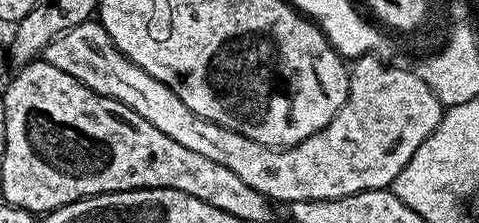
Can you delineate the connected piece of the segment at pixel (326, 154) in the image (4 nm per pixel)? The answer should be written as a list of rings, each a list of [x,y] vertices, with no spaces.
[[[89,20],[62,32],[50,44],[46,44],[42,55],[43,61],[54,64],[66,76],[74,76],[86,88],[98,92],[107,98],[118,100],[126,104],[142,120],[150,120],[158,132],[170,136],[170,140],[182,144],[190,152],[198,152],[206,156],[206,160],[214,160],[214,164],[222,164],[222,168],[230,168],[254,192],[262,192],[273,203],[287,204],[289,202],[301,202],[302,200],[326,200],[327,198],[341,198],[367,190],[382,190],[391,187],[392,181],[404,168],[411,156],[417,151],[427,137],[431,136],[440,126],[442,117],[442,105],[436,98],[435,92],[418,77],[411,69],[403,70],[400,66],[389,64],[374,53],[366,53],[356,58],[351,63],[348,75],[348,95],[342,104],[342,108],[314,136],[302,140],[293,146],[267,146],[258,144],[230,128],[222,128],[186,108],[182,100],[162,80],[154,80],[150,72],[142,72],[138,64],[134,64],[110,40],[106,28],[102,28],[99,21]]]

